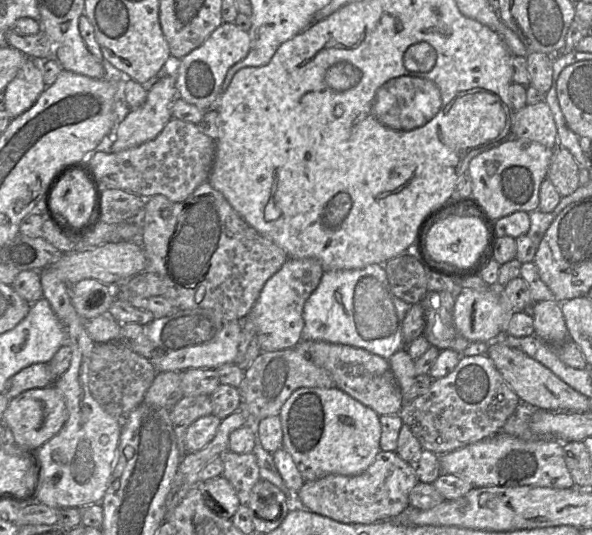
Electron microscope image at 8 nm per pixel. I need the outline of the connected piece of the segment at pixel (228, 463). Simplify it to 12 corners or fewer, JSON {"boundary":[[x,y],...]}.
{"boundary":[[227,450],[223,476],[247,505],[260,479],[256,455]]}

